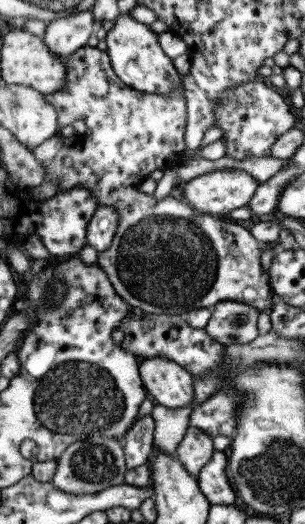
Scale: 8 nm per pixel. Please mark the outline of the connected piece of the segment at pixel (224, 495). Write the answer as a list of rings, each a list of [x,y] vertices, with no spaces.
[[[213,450],[209,461],[199,471],[196,482],[209,505],[236,503],[236,493],[225,476],[227,453]]]

